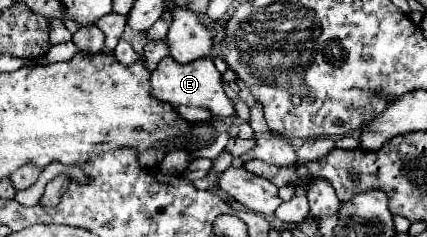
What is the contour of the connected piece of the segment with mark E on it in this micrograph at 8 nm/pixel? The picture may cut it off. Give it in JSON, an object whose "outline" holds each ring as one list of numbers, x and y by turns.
{"outline":[[170,56,162,58,156,66,156,70,150,76,152,82,152,94,162,100,168,102,172,106,196,106,196,108,206,108,212,112,212,116,232,116,236,114,234,102,226,96,226,92,222,90,222,76,216,70,212,58,198,58,190,64,178,64,174,62]]}

